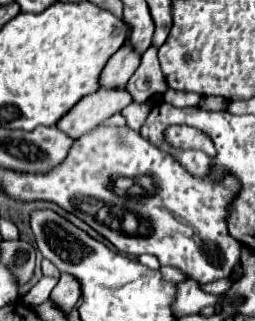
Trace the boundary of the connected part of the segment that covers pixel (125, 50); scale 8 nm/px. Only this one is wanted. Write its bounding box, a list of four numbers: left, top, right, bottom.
[101,45,141,89]

